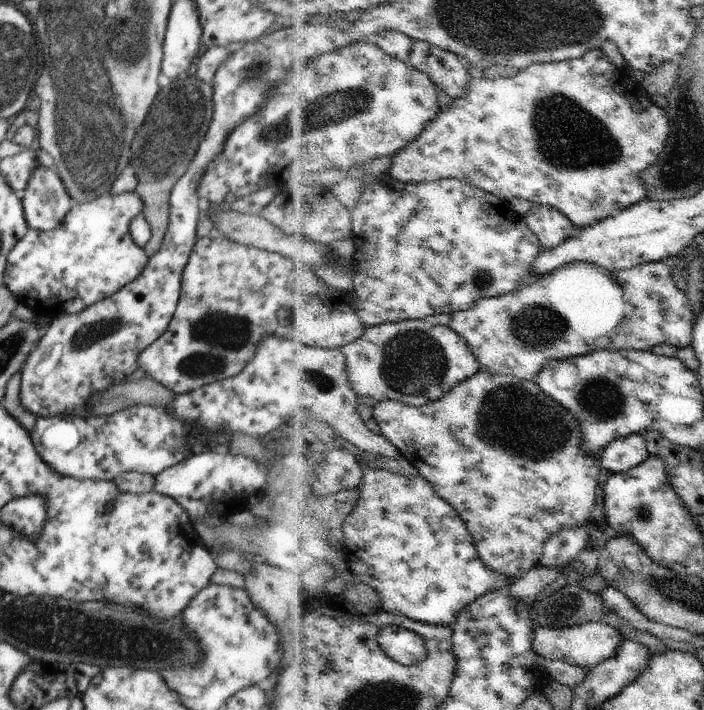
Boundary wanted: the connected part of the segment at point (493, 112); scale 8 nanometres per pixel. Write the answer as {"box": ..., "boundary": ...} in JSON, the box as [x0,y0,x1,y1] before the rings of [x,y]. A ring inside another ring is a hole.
{"box":[390,48,672,229],"boundary":[[[602,48],[591,50],[579,59],[570,59],[553,63],[534,63],[527,69],[521,70],[513,77],[472,78],[466,96],[454,99],[453,103],[443,109],[440,116],[434,119],[411,145],[403,148],[402,152],[394,155],[390,174],[398,180],[407,183],[425,183],[438,179],[457,178],[468,181],[477,187],[483,188],[492,194],[504,197],[509,201],[512,198],[525,198],[536,205],[555,206],[559,211],[568,215],[578,229],[591,227],[598,221],[617,215],[627,208],[638,204],[642,199],[648,200],[649,190],[641,179],[641,172],[650,168],[663,154],[671,138],[672,121],[667,108],[658,106],[640,81],[640,78],[628,67],[622,68],[613,63],[609,54]]]}

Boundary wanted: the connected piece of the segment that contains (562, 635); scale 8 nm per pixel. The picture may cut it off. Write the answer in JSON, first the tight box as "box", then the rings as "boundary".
{"box":[533,621,627,670],"boundary":[[[592,621],[567,629],[538,627],[535,629],[533,645],[535,651],[546,659],[560,659],[592,670],[606,663],[607,660],[618,657],[626,640],[627,636],[616,625],[602,621]]]}

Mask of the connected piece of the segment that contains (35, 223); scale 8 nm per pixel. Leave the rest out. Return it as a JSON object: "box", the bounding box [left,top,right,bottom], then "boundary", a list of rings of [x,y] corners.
{"box":[21,164,71,230],"boundary":[[[50,164],[36,167],[21,196],[27,226],[36,230],[55,229],[71,210],[71,196]]]}

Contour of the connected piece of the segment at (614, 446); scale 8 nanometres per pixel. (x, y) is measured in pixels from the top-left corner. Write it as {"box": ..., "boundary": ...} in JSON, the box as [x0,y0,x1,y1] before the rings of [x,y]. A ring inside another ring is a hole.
{"box":[603,433,650,473],"boundary":[[[634,433],[611,442],[603,450],[603,467],[613,473],[629,471],[650,458],[646,435]]]}

